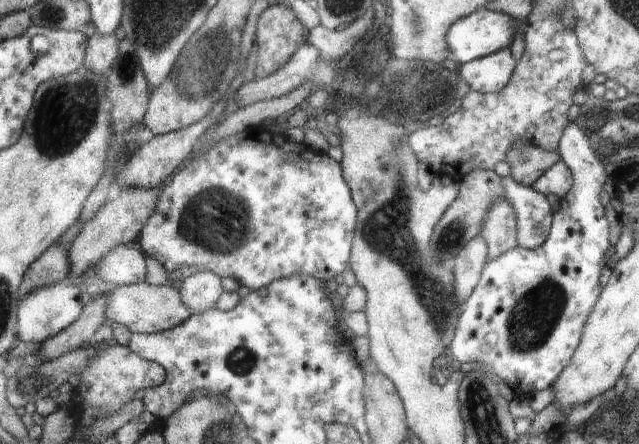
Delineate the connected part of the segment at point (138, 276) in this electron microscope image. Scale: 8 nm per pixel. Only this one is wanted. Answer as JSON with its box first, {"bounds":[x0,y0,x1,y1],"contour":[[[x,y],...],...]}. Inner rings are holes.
{"bounds":[91,245,150,286],"contour":[[[140,245],[122,246],[110,252],[91,274],[98,275],[112,286],[134,285],[145,283],[150,272],[148,271],[148,255]]]}

